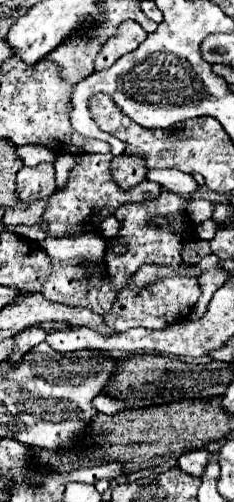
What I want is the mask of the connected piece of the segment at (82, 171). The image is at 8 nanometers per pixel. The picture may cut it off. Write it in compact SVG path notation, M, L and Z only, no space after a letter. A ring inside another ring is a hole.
M76 155L76 165L70 171L70 177L62 189L56 189L50 195L50 201L42 213L42 221L38 223L46 237L64 237L64 235L82 235L82 233L98 233L98 225L114 215L114 209L124 203L150 201L160 197L162 187L152 181L142 181L142 185L134 185L134 189L118 189L114 179L110 177L110 161L112 155Z

